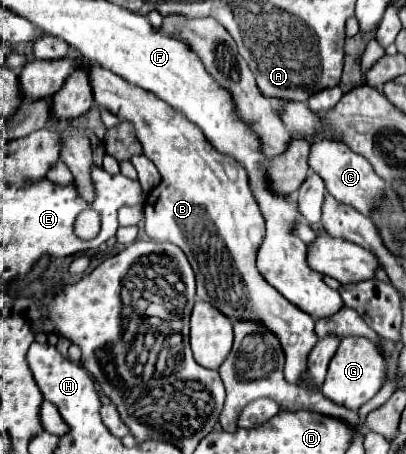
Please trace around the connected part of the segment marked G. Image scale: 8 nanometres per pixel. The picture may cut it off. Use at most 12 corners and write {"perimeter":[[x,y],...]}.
{"perimeter":[[341,339],[321,393],[357,411],[381,389],[385,357]]}

